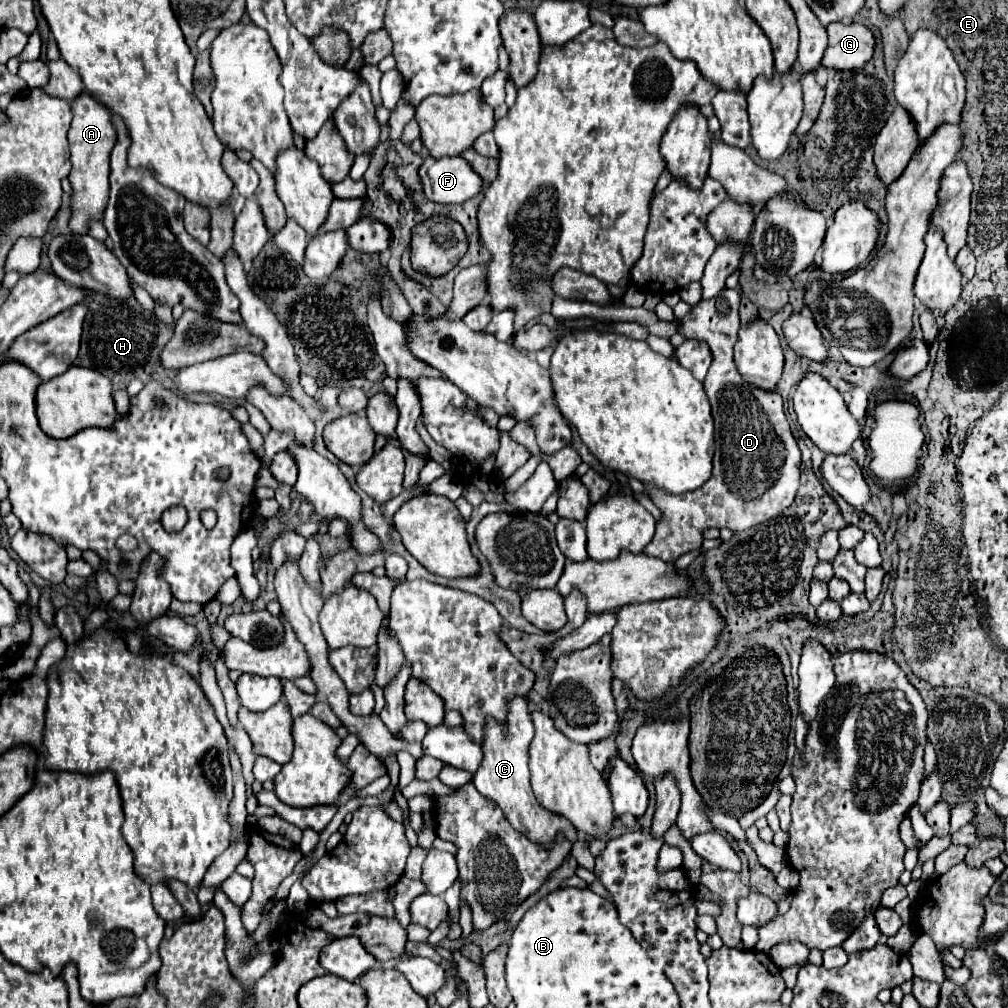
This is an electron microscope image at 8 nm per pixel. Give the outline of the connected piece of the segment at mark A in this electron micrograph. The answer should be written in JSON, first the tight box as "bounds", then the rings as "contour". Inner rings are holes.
{"bounds":[69,92,115,234],"contour":[[[83,92],[73,104],[73,122],[69,128],[69,150],[71,150],[71,172],[69,182],[73,188],[71,194],[71,234],[87,234],[91,220],[101,220],[107,194],[109,194],[109,148],[115,144],[115,128],[111,124],[111,114],[103,104],[91,98],[91,94]]]}

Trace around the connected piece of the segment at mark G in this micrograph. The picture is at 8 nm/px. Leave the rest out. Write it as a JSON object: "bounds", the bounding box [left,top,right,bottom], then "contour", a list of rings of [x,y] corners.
{"bounds":[821,22,873,70],"contour":[[[833,22],[827,26],[829,46],[821,58],[821,66],[833,70],[861,68],[873,56],[873,34],[863,24]]]}

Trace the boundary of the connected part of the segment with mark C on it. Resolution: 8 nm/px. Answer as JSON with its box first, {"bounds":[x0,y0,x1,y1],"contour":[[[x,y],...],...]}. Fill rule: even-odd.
{"bounds":[473,696,577,850],"contour":[[[517,696],[517,700],[513,700],[513,704],[509,704],[509,720],[505,726],[493,724],[493,720],[489,720],[489,724],[487,724],[485,744],[481,746],[485,758],[473,776],[473,784],[485,798],[493,800],[505,812],[505,818],[509,820],[509,824],[517,832],[527,836],[533,844],[549,850],[555,846],[559,834],[565,836],[571,844],[575,844],[577,830],[573,828],[573,824],[569,824],[569,820],[561,820],[559,816],[553,816],[553,812],[545,812],[545,808],[541,808],[533,796],[531,782],[529,782],[531,780],[529,744],[533,737],[534,726],[527,700],[523,696]],[[503,730],[507,730],[507,736],[503,734]]]}

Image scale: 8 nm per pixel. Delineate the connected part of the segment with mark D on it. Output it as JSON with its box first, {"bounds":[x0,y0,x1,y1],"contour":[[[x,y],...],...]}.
{"bounds":[643,288,801,562],"contour":[[[723,288],[713,300],[705,300],[705,304],[699,302],[679,320],[681,334],[705,340],[713,352],[713,364],[703,382],[715,418],[713,476],[705,482],[705,488],[685,492],[685,496],[669,496],[667,492],[657,492],[657,488],[647,488],[649,498],[663,512],[663,518],[657,522],[653,540],[643,548],[645,556],[675,562],[679,556],[701,548],[701,532],[705,528],[729,528],[731,532],[749,530],[755,524],[779,516],[793,502],[799,488],[801,452],[785,418],[781,396],[745,384],[733,364],[739,304],[739,290]]]}

